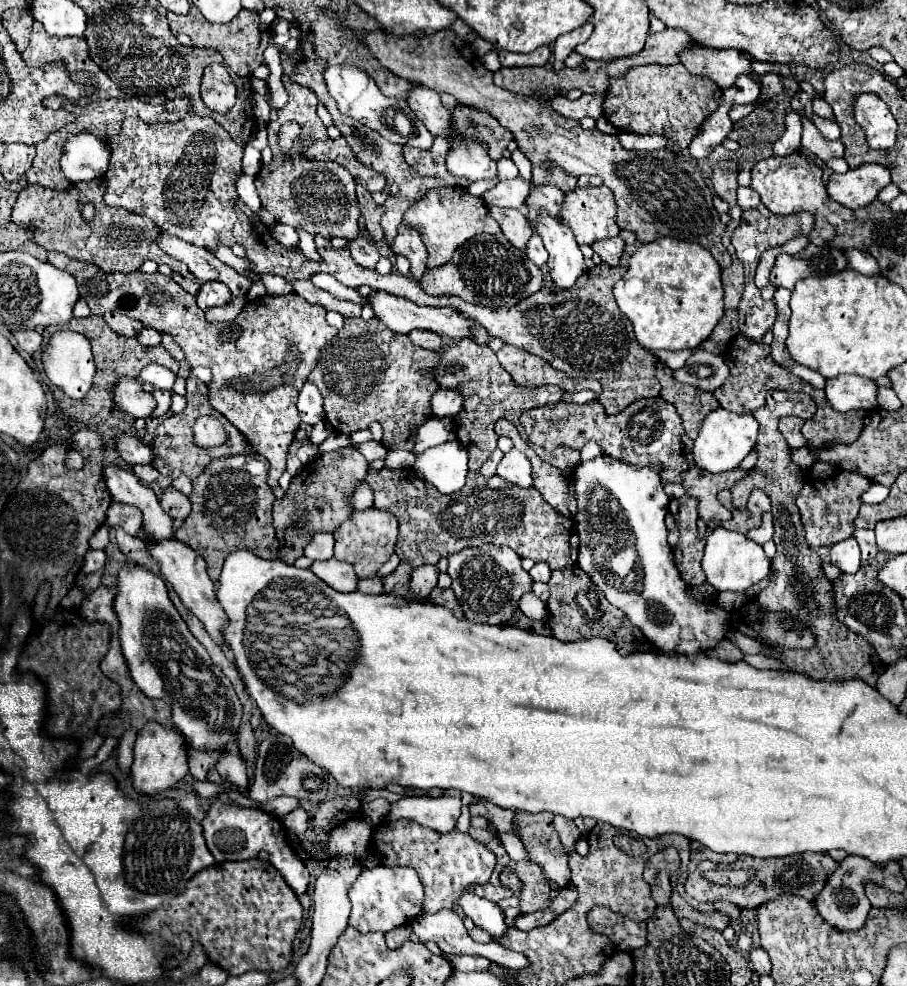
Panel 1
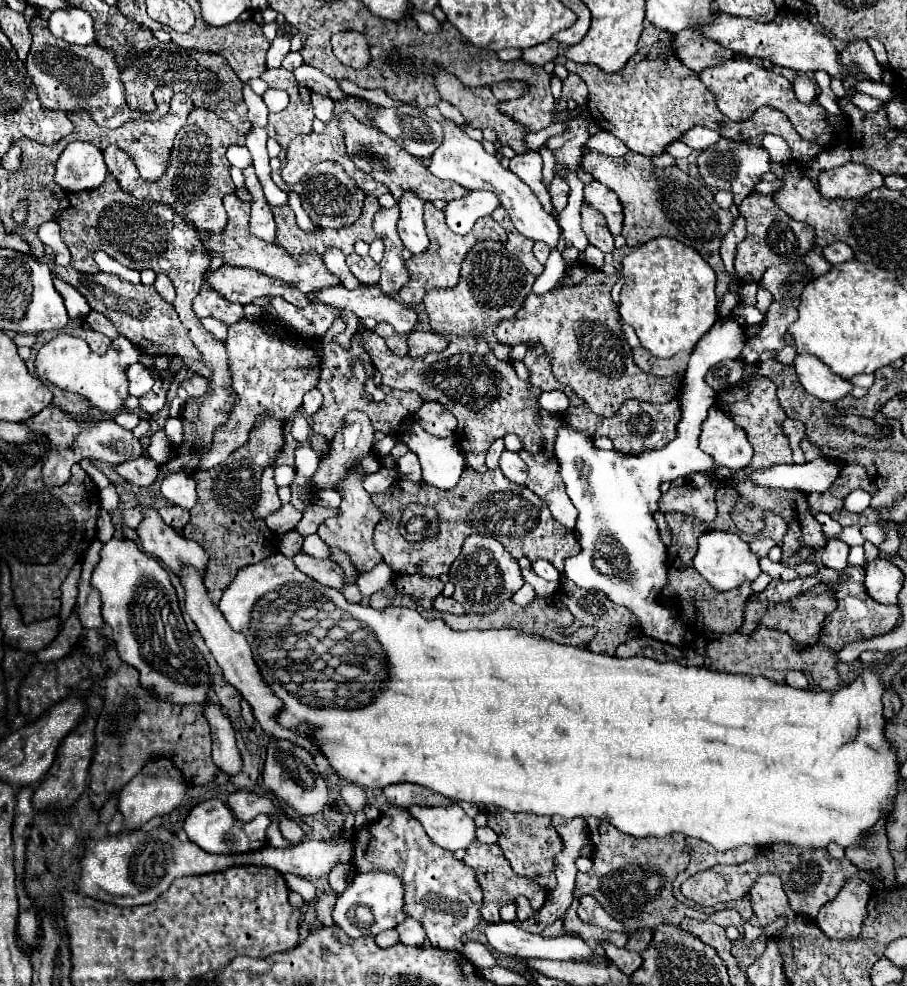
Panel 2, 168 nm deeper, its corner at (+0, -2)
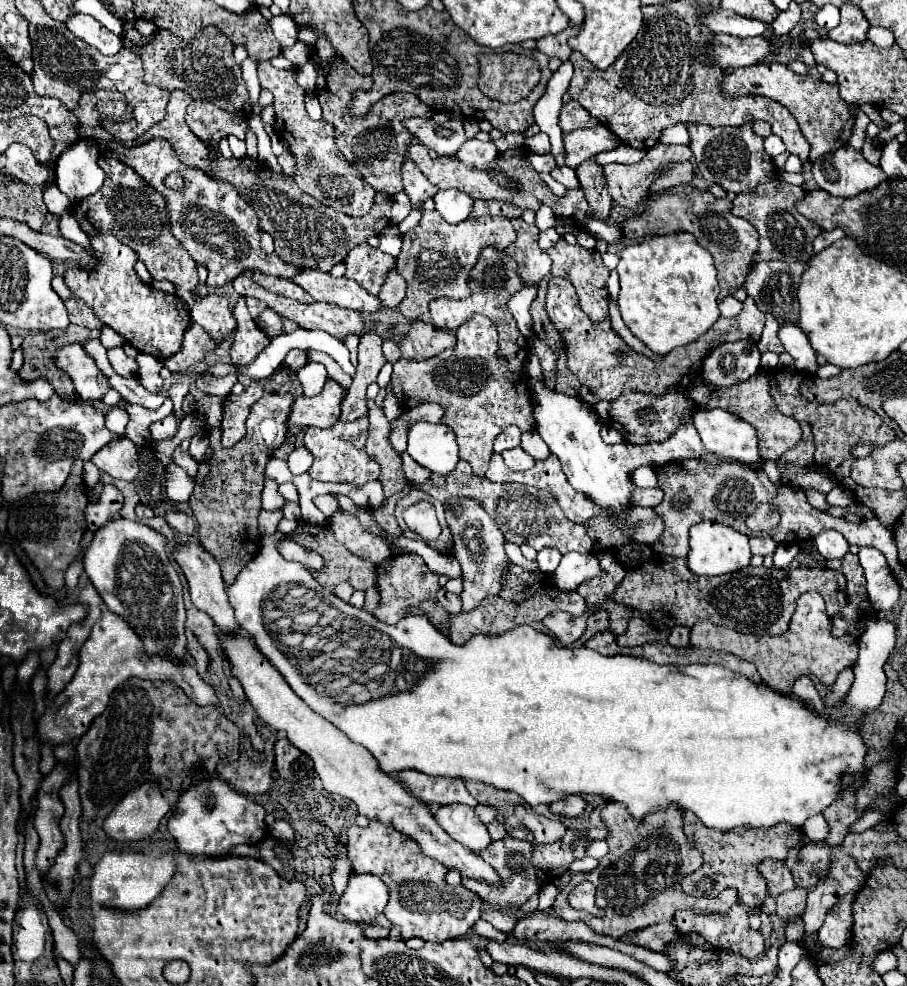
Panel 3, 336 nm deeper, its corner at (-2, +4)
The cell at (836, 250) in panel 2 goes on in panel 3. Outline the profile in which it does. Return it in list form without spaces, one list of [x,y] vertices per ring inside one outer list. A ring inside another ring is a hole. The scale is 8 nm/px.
[[[836,229],[836,231],[822,231],[816,239],[814,239],[814,253],[820,253],[824,251],[826,247],[830,247],[832,243],[836,243],[838,239],[846,237],[846,233],[842,229]]]

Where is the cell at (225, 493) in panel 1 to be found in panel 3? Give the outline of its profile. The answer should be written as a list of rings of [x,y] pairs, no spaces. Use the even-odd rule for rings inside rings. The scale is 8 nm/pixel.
[[[274,393],[274,395],[266,395],[260,401],[254,403],[254,407],[250,409],[248,415],[248,423],[246,423],[246,435],[242,441],[238,441],[234,447],[224,449],[218,447],[218,429],[210,433],[210,445],[214,447],[214,455],[210,457],[208,463],[198,467],[198,477],[196,477],[196,485],[194,485],[194,493],[190,497],[190,509],[198,521],[198,541],[214,553],[216,561],[220,563],[222,569],[222,577],[226,585],[232,585],[236,575],[240,573],[240,569],[256,557],[258,549],[260,549],[260,529],[258,529],[258,511],[260,511],[260,493],[264,487],[264,469],[266,463],[272,455],[272,451],[280,449],[286,441],[288,435],[288,425],[286,419],[290,415],[290,407],[292,407],[292,395],[290,393]]]

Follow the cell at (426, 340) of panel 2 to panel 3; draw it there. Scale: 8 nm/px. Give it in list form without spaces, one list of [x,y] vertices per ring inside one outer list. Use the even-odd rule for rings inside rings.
[[[416,321],[416,323],[412,323],[406,337],[402,339],[400,349],[402,349],[404,359],[424,361],[424,359],[430,359],[430,357],[454,347],[454,343],[456,343],[456,337],[452,333],[436,329],[430,323]]]

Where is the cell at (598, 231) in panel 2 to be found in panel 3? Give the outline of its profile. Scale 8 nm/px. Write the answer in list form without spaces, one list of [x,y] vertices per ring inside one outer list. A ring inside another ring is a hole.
[[[594,159],[584,161],[578,169],[576,169],[578,181],[580,181],[580,189],[586,195],[586,201],[590,205],[590,217],[602,223],[610,221],[610,209],[612,209],[612,199],[606,191],[606,181],[604,181],[604,173],[602,167],[598,167],[594,163]]]

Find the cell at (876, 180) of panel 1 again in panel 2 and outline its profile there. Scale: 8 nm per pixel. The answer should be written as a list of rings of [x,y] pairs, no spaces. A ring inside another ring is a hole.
[[[844,163],[840,167],[822,171],[818,177],[818,191],[826,199],[860,197],[882,185],[884,177],[878,171],[858,163]]]

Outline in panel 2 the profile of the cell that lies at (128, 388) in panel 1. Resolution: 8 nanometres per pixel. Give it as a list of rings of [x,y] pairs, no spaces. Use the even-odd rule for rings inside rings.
[[[56,335],[48,343],[44,343],[36,355],[36,373],[40,379],[54,383],[64,391],[78,393],[90,401],[92,407],[104,413],[116,413],[124,409],[124,399],[128,397],[128,381],[124,377],[124,369],[136,363],[140,351],[126,337],[116,337],[104,355],[94,353],[88,343],[80,337],[72,335]]]

